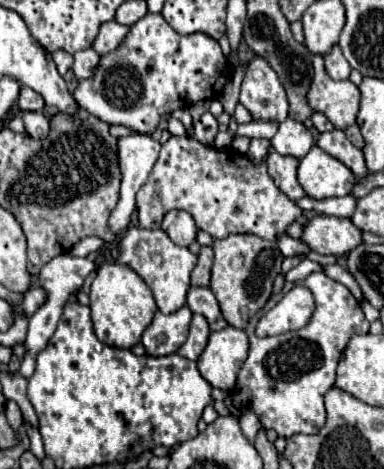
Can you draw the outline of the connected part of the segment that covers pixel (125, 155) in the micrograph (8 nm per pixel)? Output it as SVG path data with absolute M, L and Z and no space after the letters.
M129 134L125 138L119 138L117 142L117 158L119 158L119 170L121 170L121 196L117 202L117 208L111 212L109 228L115 234L121 234L129 218L135 210L135 194L147 180L157 156L159 156L159 140L153 140L147 134Z

